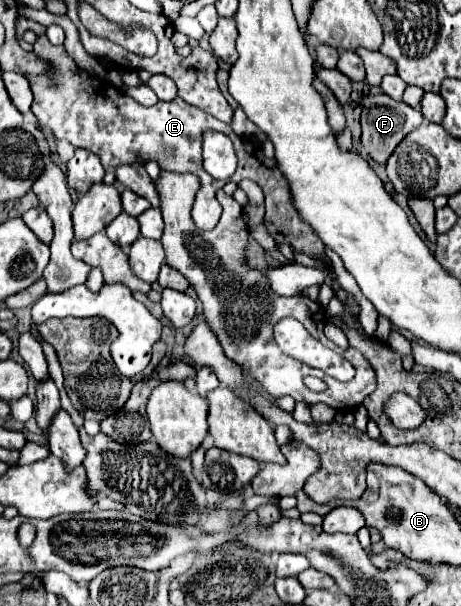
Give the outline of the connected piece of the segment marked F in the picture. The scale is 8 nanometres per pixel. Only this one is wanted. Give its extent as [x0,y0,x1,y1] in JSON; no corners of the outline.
[362,93,424,163]

